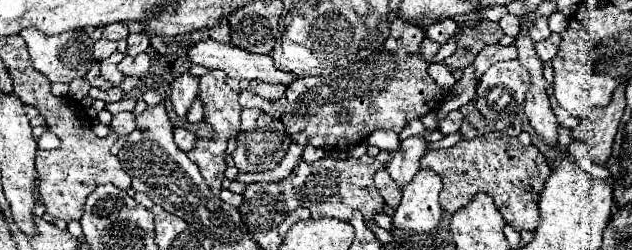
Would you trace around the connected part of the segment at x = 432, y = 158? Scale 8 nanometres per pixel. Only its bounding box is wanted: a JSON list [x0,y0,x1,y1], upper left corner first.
[421,134,551,232]

